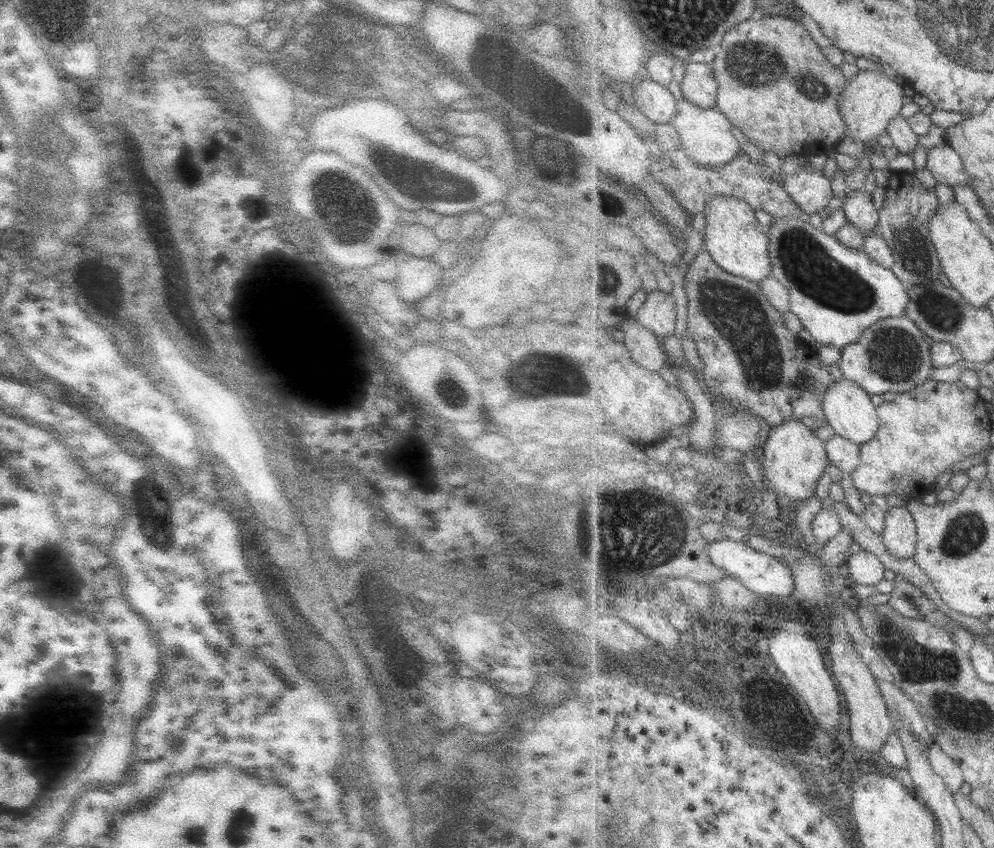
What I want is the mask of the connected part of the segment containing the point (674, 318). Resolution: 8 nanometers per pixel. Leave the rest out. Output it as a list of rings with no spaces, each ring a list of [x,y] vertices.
[[[658,290],[648,293],[636,318],[661,338],[674,336],[677,333],[679,306],[673,292]]]

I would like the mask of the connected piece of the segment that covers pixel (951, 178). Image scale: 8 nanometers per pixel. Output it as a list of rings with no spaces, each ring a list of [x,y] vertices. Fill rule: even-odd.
[[[948,142],[931,148],[927,169],[932,172],[938,183],[950,186],[970,185],[971,177],[963,157]]]

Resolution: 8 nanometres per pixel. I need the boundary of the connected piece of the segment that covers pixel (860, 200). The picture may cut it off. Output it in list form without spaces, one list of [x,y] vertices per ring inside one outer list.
[[[864,190],[850,192],[849,198],[844,202],[849,222],[867,237],[875,234],[879,227],[881,211],[878,211],[872,195]]]

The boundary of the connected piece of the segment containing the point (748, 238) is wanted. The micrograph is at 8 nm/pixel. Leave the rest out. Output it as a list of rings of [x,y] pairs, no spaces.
[[[720,194],[709,202],[704,214],[707,218],[704,248],[710,251],[722,268],[759,285],[773,276],[775,264],[771,257],[771,236],[762,228],[756,209],[743,199]]]

